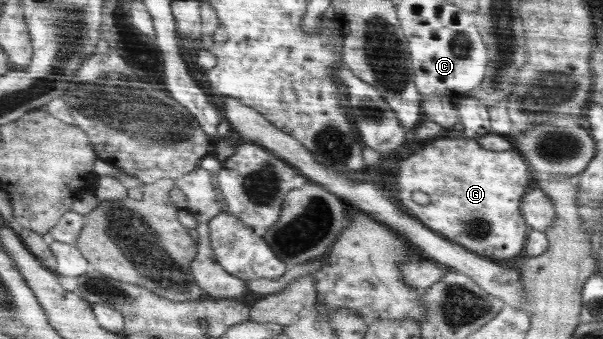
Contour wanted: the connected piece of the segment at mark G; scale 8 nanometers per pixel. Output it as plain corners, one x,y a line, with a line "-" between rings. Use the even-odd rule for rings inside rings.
439,138
403,159
398,170
397,203
442,237
466,247
467,250
483,254
487,258
513,258
523,250
523,246
526,246
525,236
529,228
527,228
528,223
523,222
519,206
522,206
521,198
529,188
531,174
529,174
527,159
519,154
518,150
512,148
505,152
491,152
491,150
483,150
476,139
-
415,190
428,194
429,204
415,203
411,199

